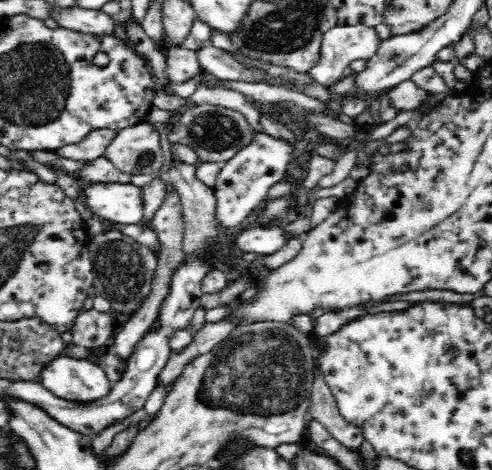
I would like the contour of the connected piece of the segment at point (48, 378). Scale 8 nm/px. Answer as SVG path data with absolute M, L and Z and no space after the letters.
M66 354L46 364L39 378L58 398L82 404L108 396L113 387L98 364Z

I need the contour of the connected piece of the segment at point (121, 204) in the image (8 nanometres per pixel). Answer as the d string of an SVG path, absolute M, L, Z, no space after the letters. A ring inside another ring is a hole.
M109 182L83 185L87 204L96 216L118 224L143 224L144 197L132 183Z

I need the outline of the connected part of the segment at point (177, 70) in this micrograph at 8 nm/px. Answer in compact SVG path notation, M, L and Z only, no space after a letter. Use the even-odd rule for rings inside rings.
M169 46L167 63L167 78L175 82L188 82L201 71L198 60L201 53L194 50L184 50Z

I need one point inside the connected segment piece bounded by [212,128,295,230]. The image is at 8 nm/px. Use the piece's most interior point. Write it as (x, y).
(242, 182)

